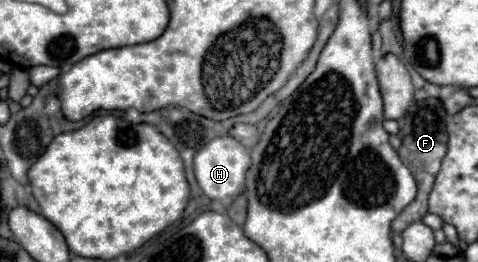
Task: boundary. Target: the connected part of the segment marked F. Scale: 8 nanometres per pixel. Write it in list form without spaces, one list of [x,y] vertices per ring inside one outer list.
[[[424,99],[424,101],[416,101],[406,119],[404,119],[404,127],[406,133],[404,133],[404,139],[402,139],[402,145],[398,149],[398,155],[400,159],[408,165],[408,169],[412,171],[416,183],[418,183],[418,195],[416,199],[392,221],[392,231],[394,233],[402,233],[410,223],[416,223],[420,221],[426,213],[428,213],[428,195],[434,187],[434,181],[436,181],[436,175],[440,171],[440,161],[444,159],[446,155],[446,141],[448,141],[448,133],[446,133],[446,119],[448,119],[448,113],[442,105],[440,99]]]

